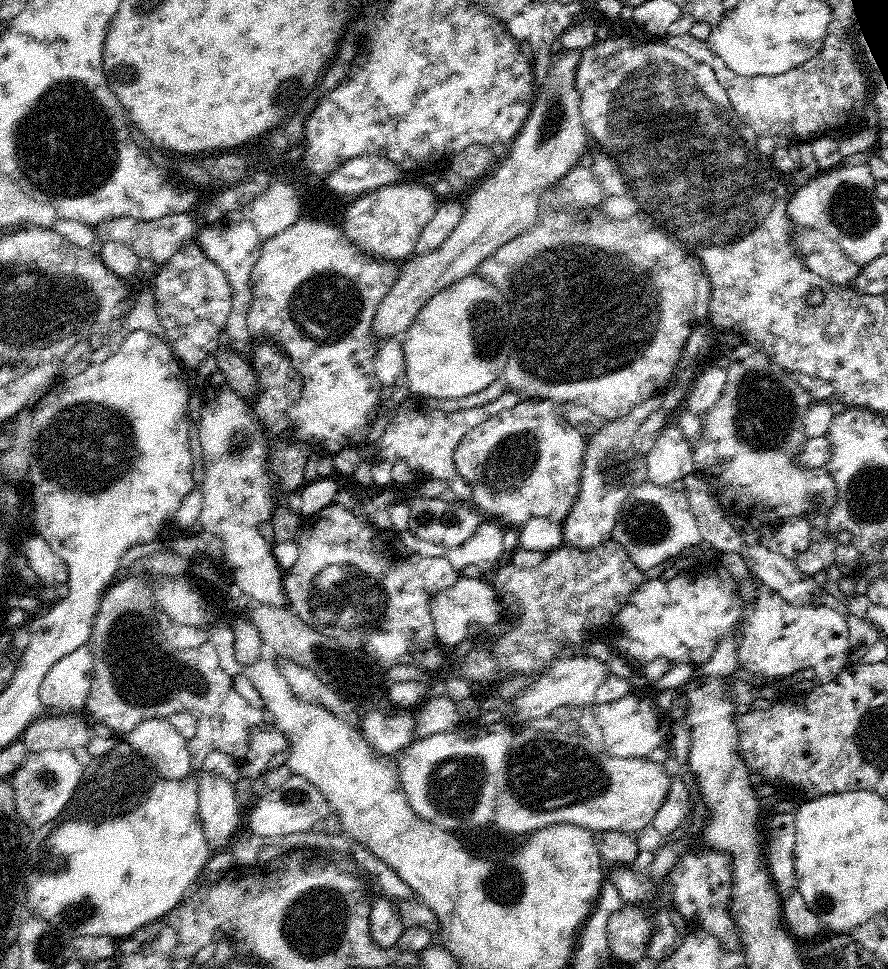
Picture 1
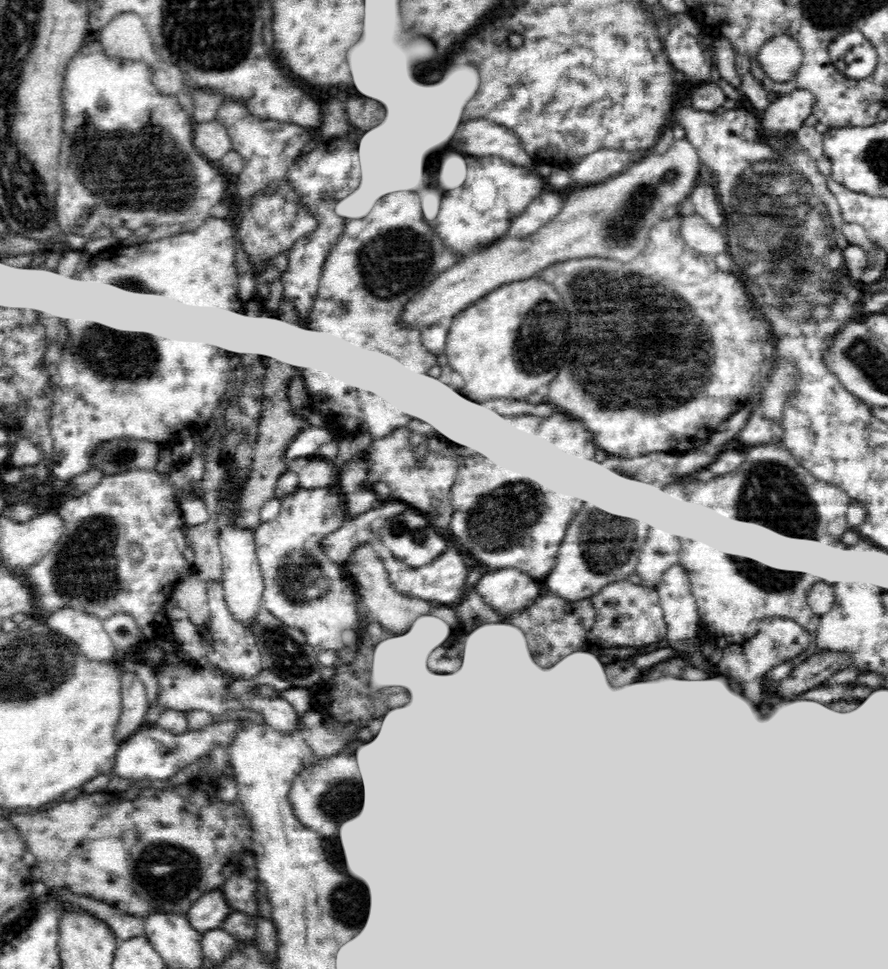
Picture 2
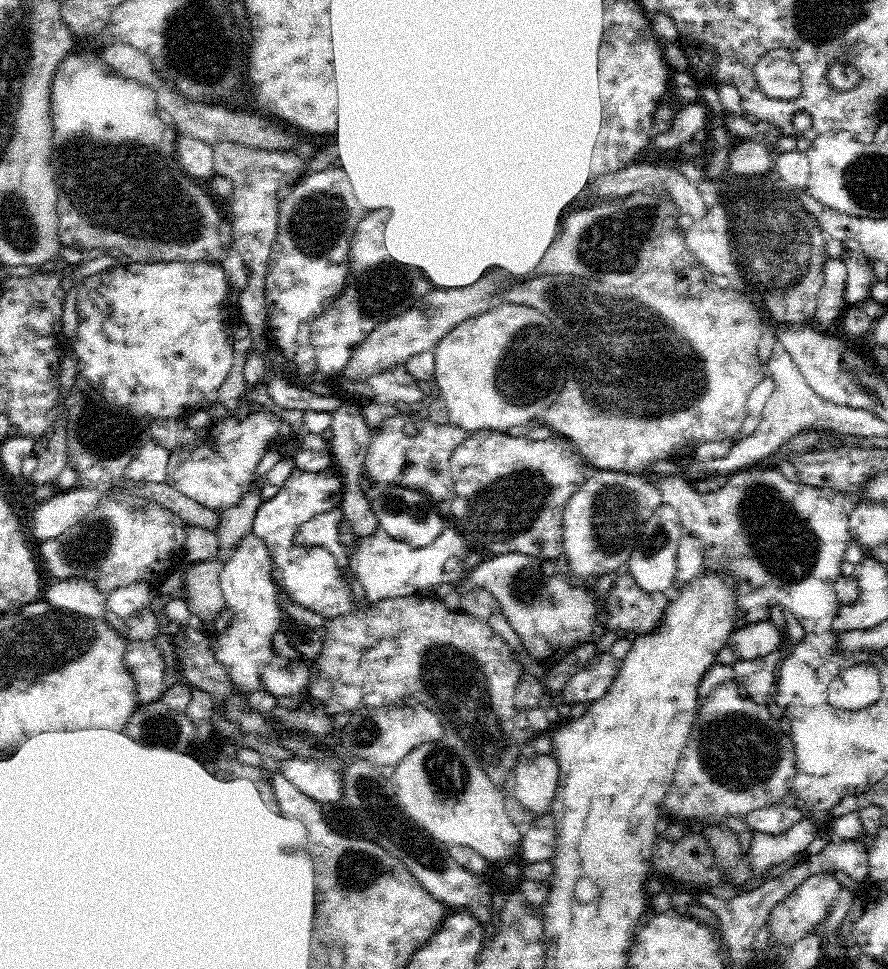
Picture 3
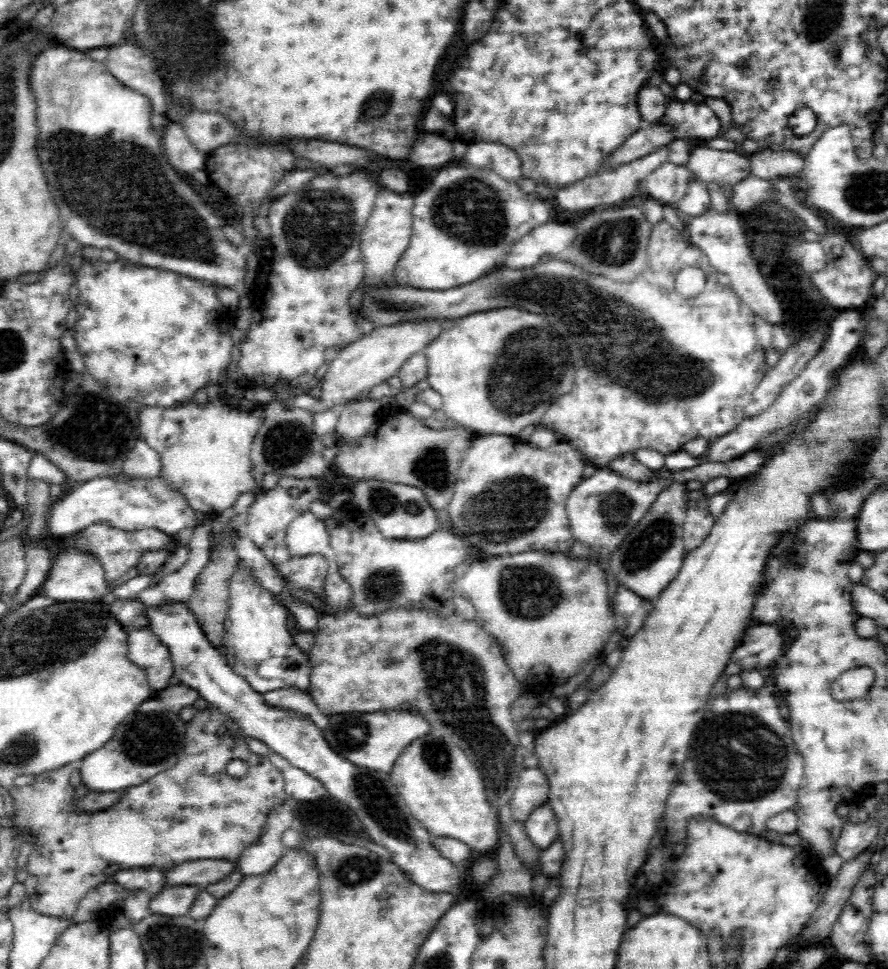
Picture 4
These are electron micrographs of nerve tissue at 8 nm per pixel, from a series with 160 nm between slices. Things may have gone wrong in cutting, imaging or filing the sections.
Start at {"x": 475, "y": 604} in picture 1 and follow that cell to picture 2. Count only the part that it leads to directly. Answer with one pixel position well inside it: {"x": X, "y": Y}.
{"x": 398, "y": 614}

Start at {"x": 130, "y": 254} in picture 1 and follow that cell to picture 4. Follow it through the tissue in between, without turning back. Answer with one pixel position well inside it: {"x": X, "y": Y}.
{"x": 183, "y": 156}

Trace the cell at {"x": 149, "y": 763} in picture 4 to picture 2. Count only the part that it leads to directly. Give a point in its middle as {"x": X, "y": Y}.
{"x": 154, "y": 754}

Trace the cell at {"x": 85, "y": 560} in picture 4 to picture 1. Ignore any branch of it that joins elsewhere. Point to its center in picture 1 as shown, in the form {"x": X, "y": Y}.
{"x": 159, "y": 741}

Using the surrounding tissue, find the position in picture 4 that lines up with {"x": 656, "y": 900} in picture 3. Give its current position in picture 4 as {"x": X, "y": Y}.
{"x": 656, "y": 900}

